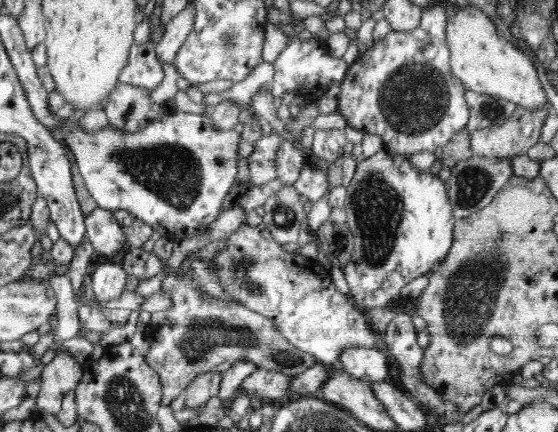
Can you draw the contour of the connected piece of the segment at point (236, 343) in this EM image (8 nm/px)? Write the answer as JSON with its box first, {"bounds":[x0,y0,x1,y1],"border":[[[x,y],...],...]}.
{"bounds":[145,269,318,405],"border":[[[183,269],[174,271],[164,277],[162,289],[159,293],[166,292],[172,300],[172,307],[168,311],[158,310],[150,317],[150,323],[146,328],[145,339],[150,342],[150,348],[145,352],[145,360],[156,374],[160,376],[163,395],[161,405],[171,405],[172,400],[201,374],[217,372],[224,374],[236,361],[249,361],[256,367],[282,373],[286,376],[296,376],[318,363],[315,357],[304,353],[301,349],[294,347],[287,339],[278,333],[278,330],[268,318],[251,311],[238,302],[225,303],[219,299],[211,299],[210,296],[202,294],[201,283],[193,281],[189,275],[183,273]]]}

